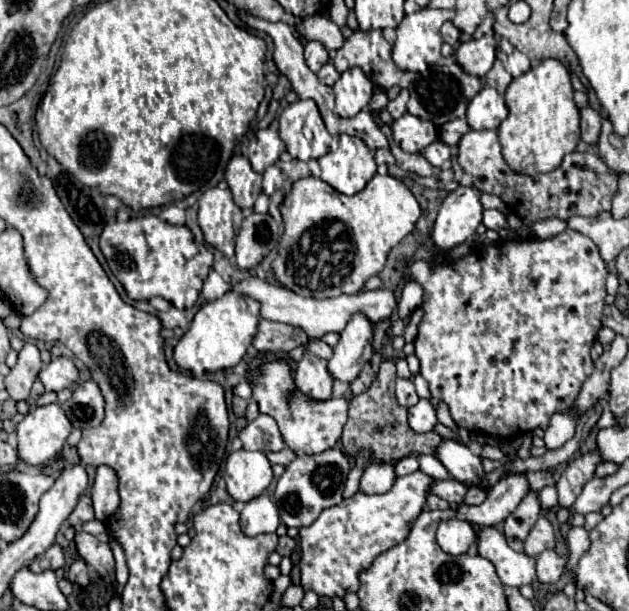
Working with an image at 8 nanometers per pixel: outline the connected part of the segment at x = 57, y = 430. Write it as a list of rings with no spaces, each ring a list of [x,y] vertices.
[[[59,404],[39,406],[17,426],[19,458],[29,466],[57,458],[71,434],[71,422]]]

